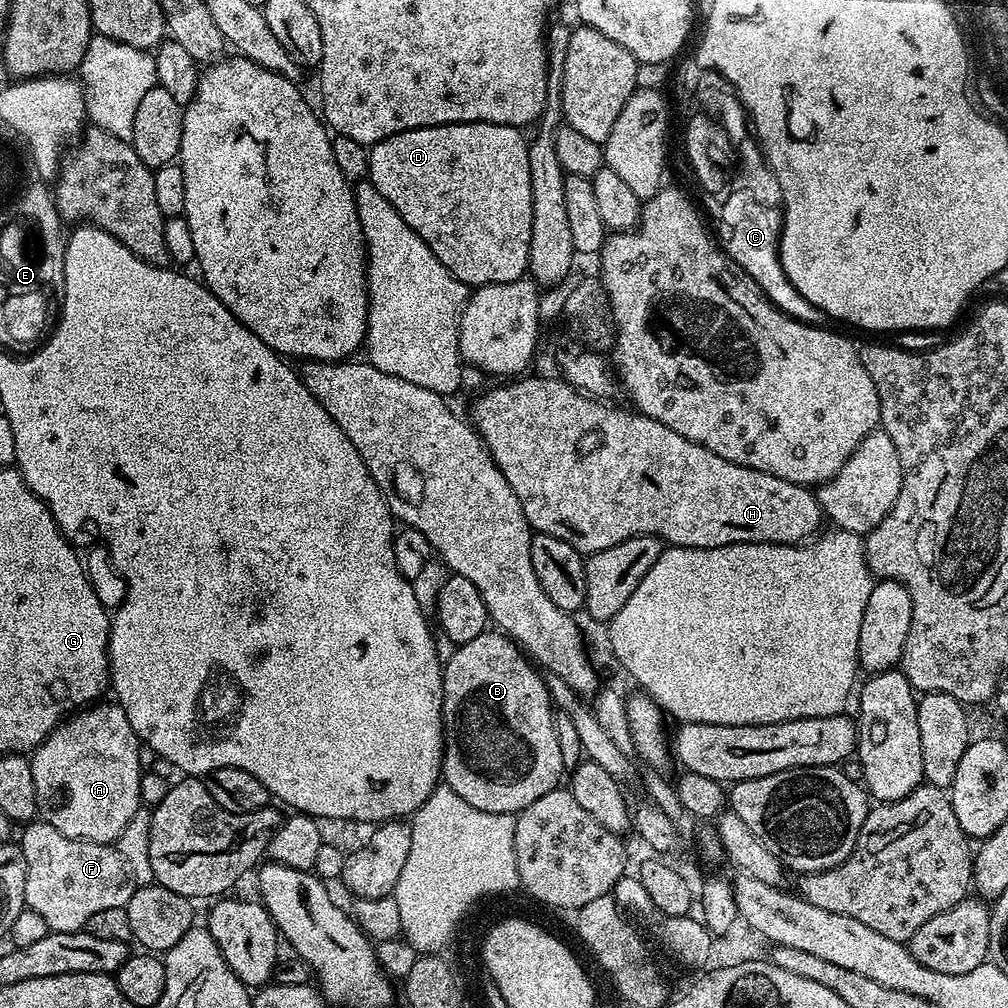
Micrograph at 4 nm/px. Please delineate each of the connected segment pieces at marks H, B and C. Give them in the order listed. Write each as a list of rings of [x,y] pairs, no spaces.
[[[528,376],[504,382],[501,388],[492,388],[484,392],[476,400],[472,408],[470,423],[480,434],[485,448],[492,456],[492,461],[502,470],[506,482],[510,482],[510,490],[518,494],[518,502],[522,506],[522,514],[526,514],[528,524],[536,532],[545,532],[554,538],[562,538],[562,542],[570,542],[581,554],[591,554],[610,550],[618,546],[618,542],[626,542],[635,536],[657,536],[665,545],[673,548],[717,548],[731,544],[799,544],[815,537],[821,531],[822,513],[816,501],[816,493],[811,487],[786,482],[786,478],[774,478],[774,474],[766,474],[762,470],[754,470],[746,466],[738,466],[734,462],[726,462],[726,458],[718,458],[701,444],[682,438],[682,434],[674,434],[670,426],[662,426],[641,412],[624,408],[615,408],[600,398],[585,396],[573,384],[563,378],[555,380],[552,376]]]
[[[486,630],[478,638],[459,645],[449,661],[442,664],[442,710],[444,711],[444,762],[442,780],[458,798],[478,810],[518,814],[542,794],[550,794],[561,783],[566,758],[559,745],[550,694],[539,667],[516,641],[499,630]]]
[[[731,192],[723,197],[724,209],[720,212],[720,236],[718,235],[728,259],[752,283],[757,284],[781,312],[794,320],[801,320],[803,324],[810,324],[813,328],[825,327],[830,317],[806,298],[802,298],[790,278],[786,278],[786,270],[780,261],[781,209],[777,205],[775,208],[774,205],[767,204],[762,197],[755,196],[752,192]]]

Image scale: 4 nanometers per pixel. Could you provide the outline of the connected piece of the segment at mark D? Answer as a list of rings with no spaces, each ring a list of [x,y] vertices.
[[[439,124],[429,128],[406,130],[402,134],[394,134],[382,142],[368,148],[367,179],[402,214],[406,226],[414,230],[434,250],[434,258],[454,274],[463,284],[479,286],[482,284],[509,284],[521,279],[528,272],[528,255],[530,254],[530,226],[532,225],[532,195],[530,194],[530,158],[528,157],[529,141],[519,127],[510,124]]]

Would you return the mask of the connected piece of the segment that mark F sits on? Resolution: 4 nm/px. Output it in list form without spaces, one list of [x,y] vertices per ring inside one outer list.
[[[42,819],[23,825],[18,843],[26,858],[24,907],[46,921],[50,932],[79,932],[87,929],[90,918],[102,910],[127,905],[138,885],[116,846],[66,838]]]

